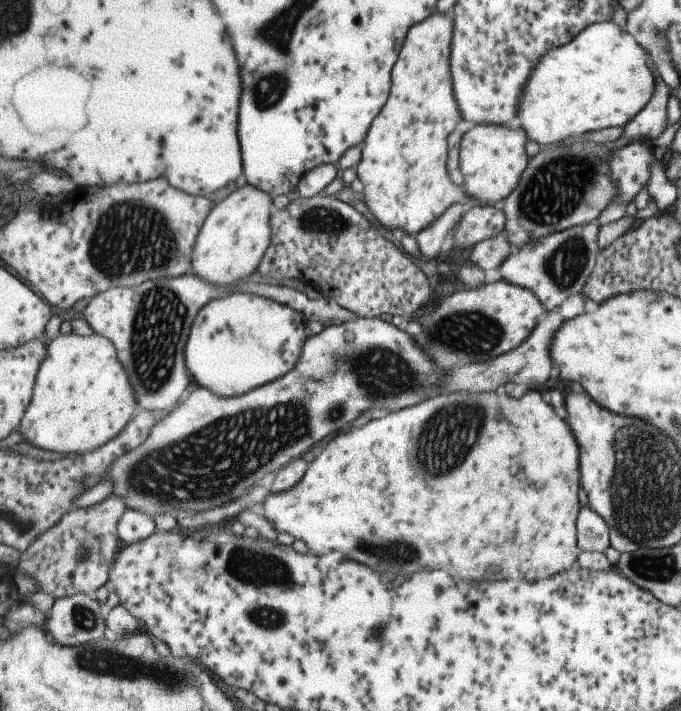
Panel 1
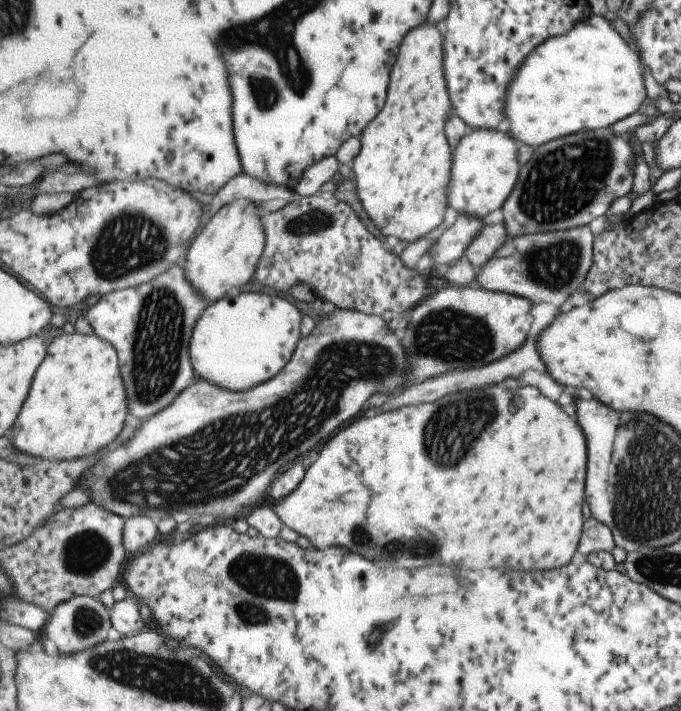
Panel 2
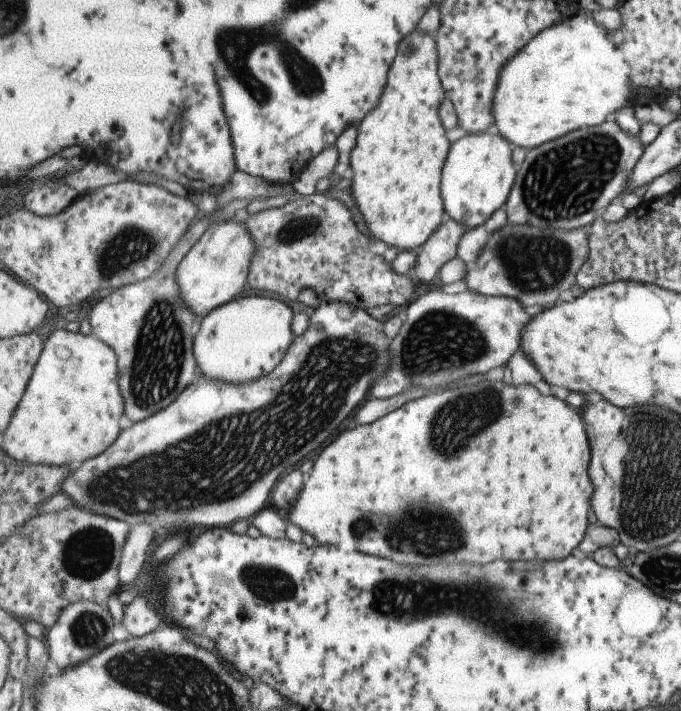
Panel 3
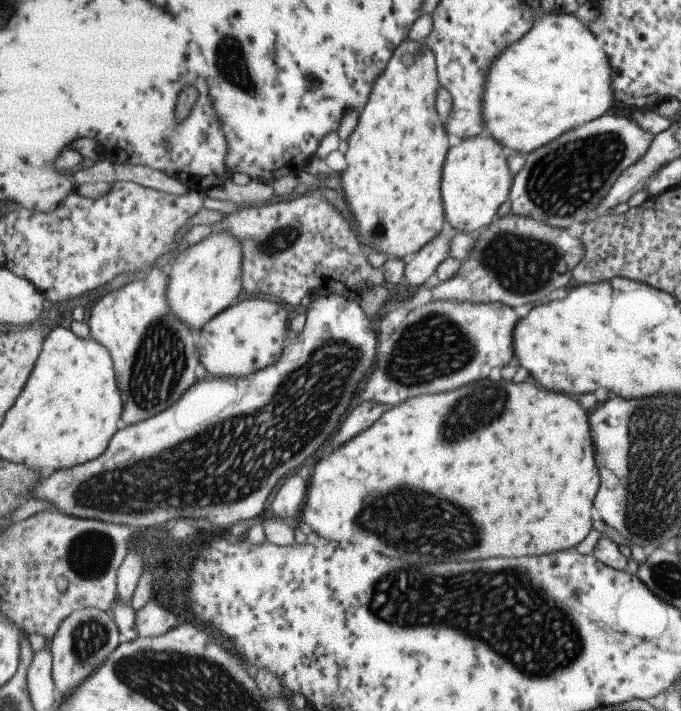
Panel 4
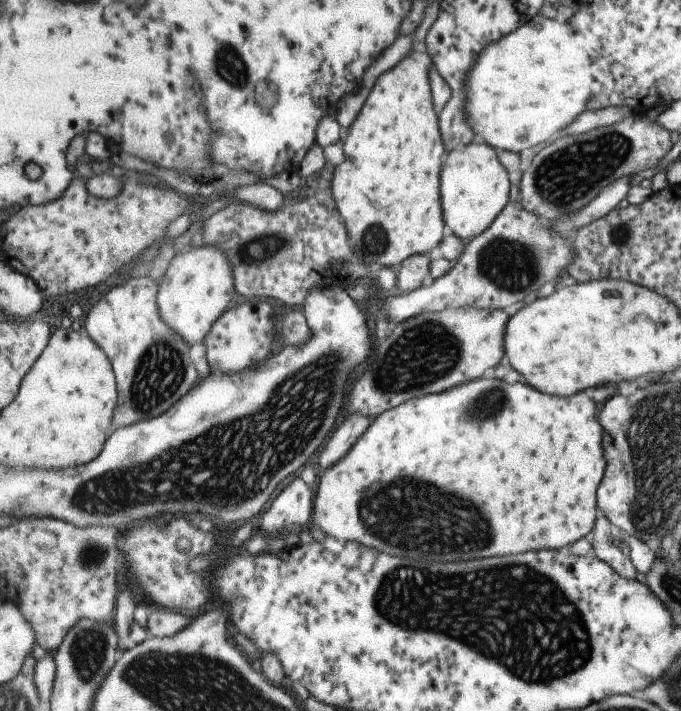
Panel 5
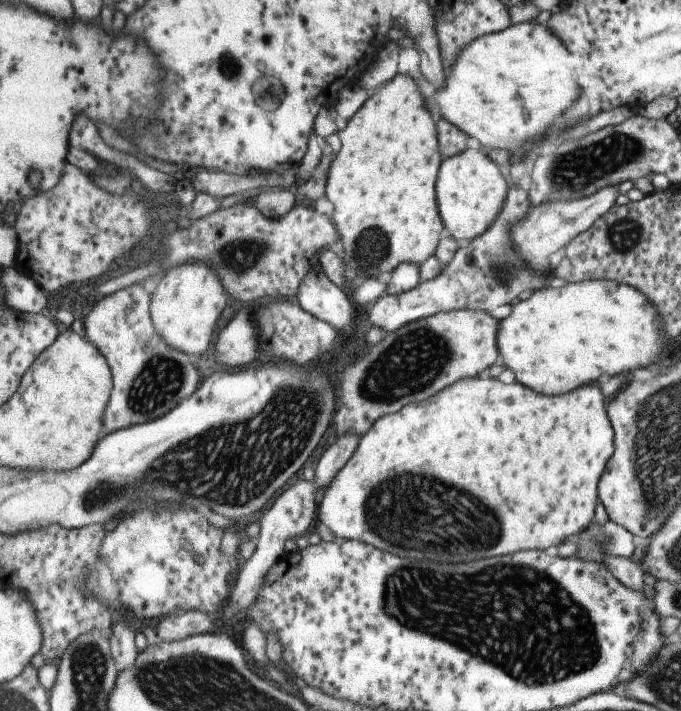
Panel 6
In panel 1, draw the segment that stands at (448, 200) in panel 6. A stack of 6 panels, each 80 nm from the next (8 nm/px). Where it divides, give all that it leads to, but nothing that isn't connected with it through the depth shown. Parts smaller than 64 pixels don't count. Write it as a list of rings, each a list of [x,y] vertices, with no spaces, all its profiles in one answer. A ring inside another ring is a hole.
[[[477,124],[471,130],[468,130],[461,140],[460,146],[460,170],[459,177],[466,186],[465,194],[468,200],[477,200],[479,205],[497,205],[501,206],[508,196],[519,186],[526,168],[530,164],[531,158],[525,150],[528,137],[527,131],[517,125],[494,125],[494,124]]]

